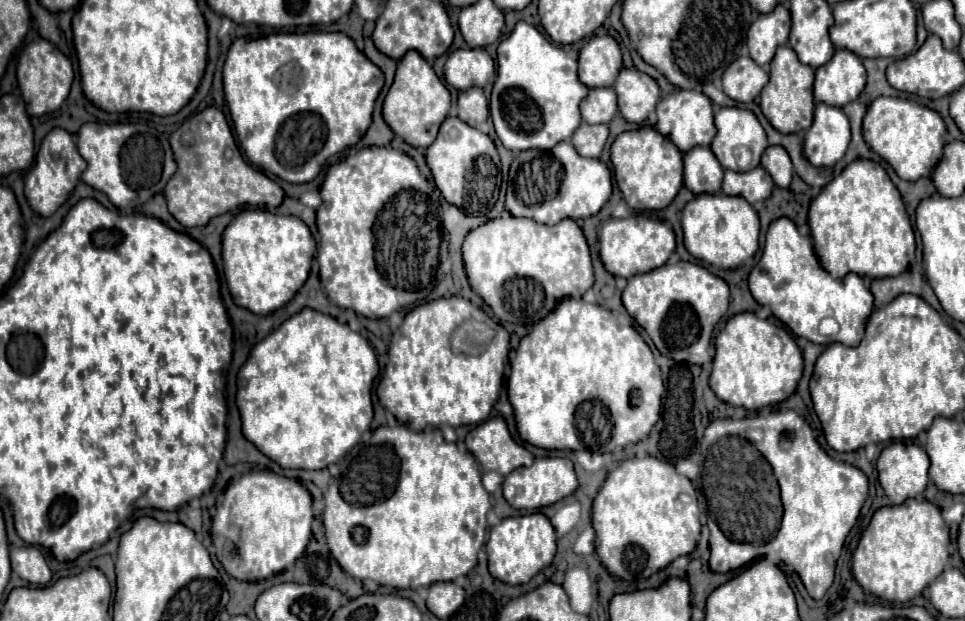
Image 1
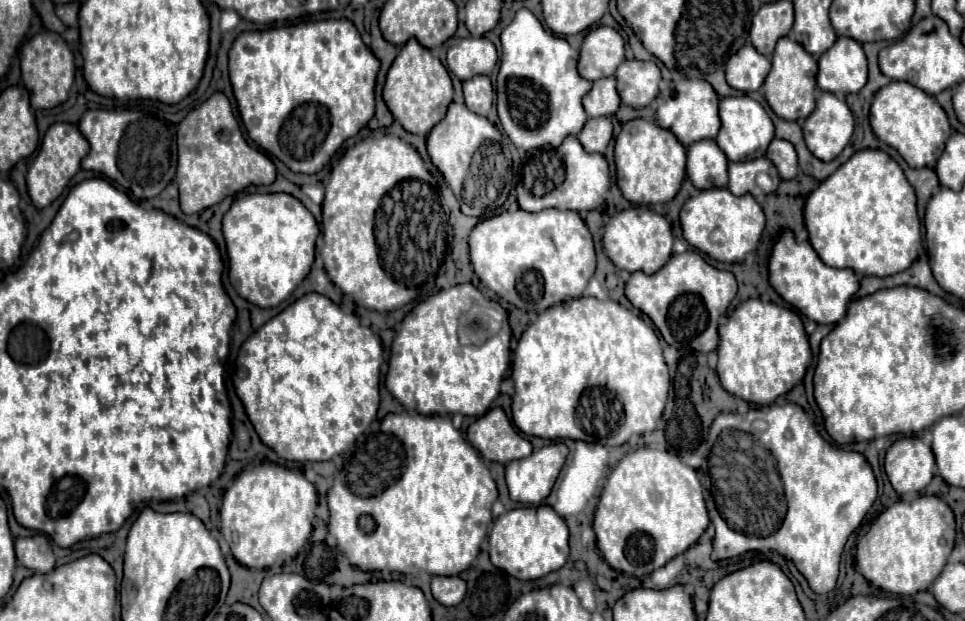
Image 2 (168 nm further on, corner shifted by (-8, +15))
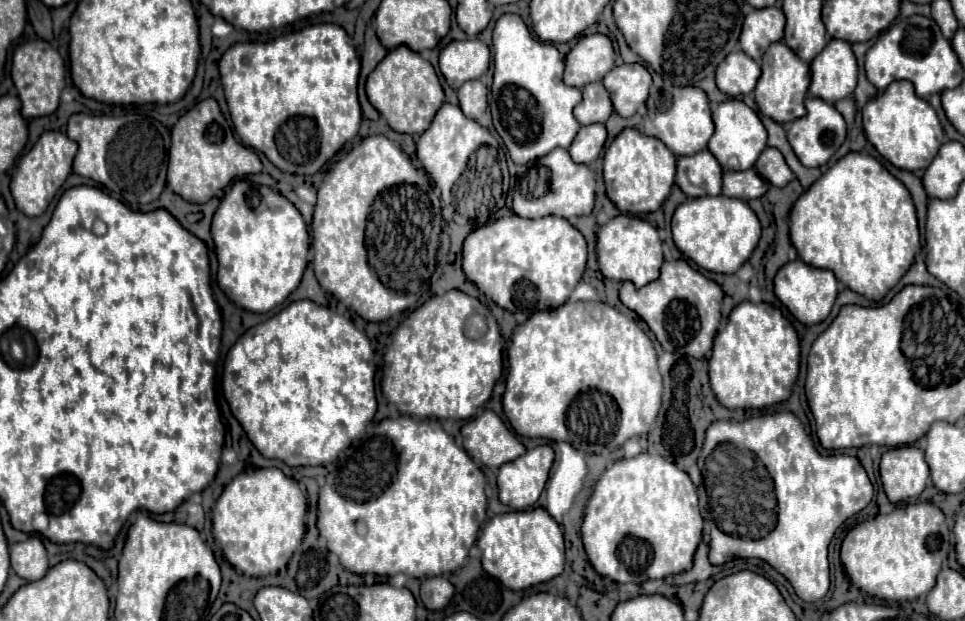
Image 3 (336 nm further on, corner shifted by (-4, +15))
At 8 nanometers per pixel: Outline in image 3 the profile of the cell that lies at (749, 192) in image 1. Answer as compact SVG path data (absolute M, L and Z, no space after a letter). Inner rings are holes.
M756 169L726 171L722 177L722 195L726 197L750 201L750 199L762 197L766 189L768 189L768 183L756 173Z

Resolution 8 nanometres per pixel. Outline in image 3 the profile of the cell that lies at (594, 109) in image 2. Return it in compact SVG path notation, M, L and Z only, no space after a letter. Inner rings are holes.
M600 81L582 87L582 101L574 107L574 117L580 125L606 123L612 113L612 103L608 91Z

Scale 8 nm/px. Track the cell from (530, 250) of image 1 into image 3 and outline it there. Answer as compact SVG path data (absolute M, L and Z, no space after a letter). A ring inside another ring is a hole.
M510 215L472 231L464 241L462 255L462 271L466 279L472 281L498 307L510 313L534 313L542 309L556 309L568 301L586 267L586 239L562 217L522 219L518 215Z

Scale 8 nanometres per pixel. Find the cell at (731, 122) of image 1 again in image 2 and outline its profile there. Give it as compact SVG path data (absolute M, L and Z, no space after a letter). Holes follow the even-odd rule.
M748 95L724 97L720 101L720 119L722 119L722 127L716 137L716 143L730 161L746 161L746 159L762 157L766 153L768 143L774 139L772 119L768 117L766 109Z

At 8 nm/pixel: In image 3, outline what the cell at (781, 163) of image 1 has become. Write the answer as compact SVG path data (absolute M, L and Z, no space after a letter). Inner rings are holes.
M766 147L760 153L754 169L774 187L784 187L784 185L788 185L794 179L794 175L788 169L782 153L778 149L772 149L772 147Z

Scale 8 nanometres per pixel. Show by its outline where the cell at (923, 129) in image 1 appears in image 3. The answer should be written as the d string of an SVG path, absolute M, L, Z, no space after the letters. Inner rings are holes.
M894 81L884 93L870 99L862 109L862 121L866 139L898 169L926 169L936 157L940 145L946 141L934 109L914 93L914 85L910 81Z

